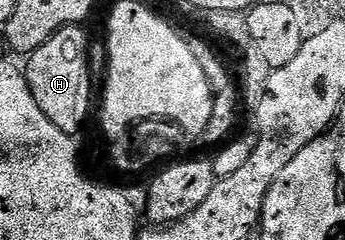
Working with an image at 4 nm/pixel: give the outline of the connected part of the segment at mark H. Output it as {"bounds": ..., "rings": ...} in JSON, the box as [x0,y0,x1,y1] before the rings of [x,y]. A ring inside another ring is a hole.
{"bounds":[24,25,90,135],"rings":[[[65,25],[48,43],[29,54],[30,62],[24,65],[26,82],[40,111],[60,131],[71,135],[78,135],[90,113],[90,61],[86,58],[90,53],[90,37],[84,30],[82,25]]]}

